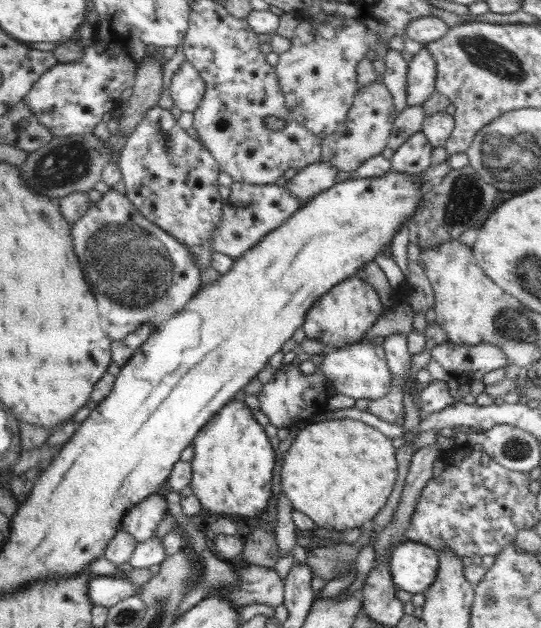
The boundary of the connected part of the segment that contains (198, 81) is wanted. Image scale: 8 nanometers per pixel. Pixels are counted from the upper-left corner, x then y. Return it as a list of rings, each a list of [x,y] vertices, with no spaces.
[[[183,61],[173,74],[170,92],[174,105],[182,112],[193,112],[204,98],[205,82],[198,70]]]

